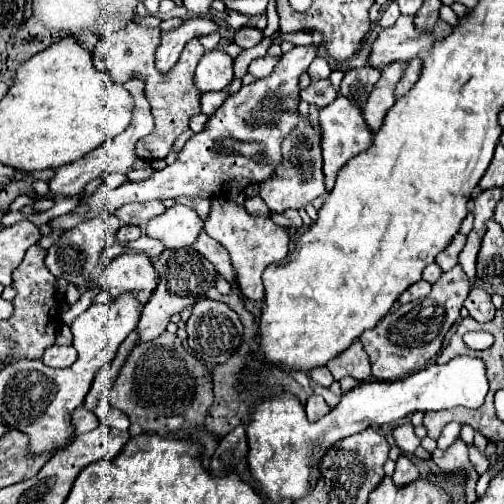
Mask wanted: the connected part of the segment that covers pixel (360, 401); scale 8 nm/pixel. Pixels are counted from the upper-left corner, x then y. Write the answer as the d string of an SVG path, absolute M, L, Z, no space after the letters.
M459 356L447 364L431 362L427 368L393 382L361 382L357 388L343 394L341 404L317 422L307 422L305 408L291 392L269 394L259 406L253 408L247 422L249 442L249 468L255 480L261 482L261 492L273 502L283 498L299 500L315 486L319 478L319 456L325 448L345 436L361 432L379 422L395 422L413 412L437 412L457 406L479 408L487 396L489 382L485 362L473 356Z

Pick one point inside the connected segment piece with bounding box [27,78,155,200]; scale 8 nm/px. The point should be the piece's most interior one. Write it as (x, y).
(116, 156)

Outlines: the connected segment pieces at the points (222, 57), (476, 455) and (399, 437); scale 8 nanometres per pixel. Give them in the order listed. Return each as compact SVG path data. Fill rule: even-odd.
M223 50L205 52L195 72L195 88L205 92L223 90L233 80L233 58Z
M471 446L471 448L469 448L469 458L471 458L471 462L473 462L477 474L483 474L483 472L487 470L489 462L487 462L487 458L477 450L477 446Z
M409 422L403 424L403 426L397 426L397 428L393 430L393 438L395 438L397 446L399 446L403 452L407 452L407 454L413 454L413 452L417 450L417 446L421 444L421 440L415 436L413 426L411 426Z

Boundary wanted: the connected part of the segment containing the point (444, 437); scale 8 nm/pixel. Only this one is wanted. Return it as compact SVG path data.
M449 424L447 428L443 428L441 438L437 440L437 448L447 450L459 436L461 436L461 426L459 426L459 424Z

